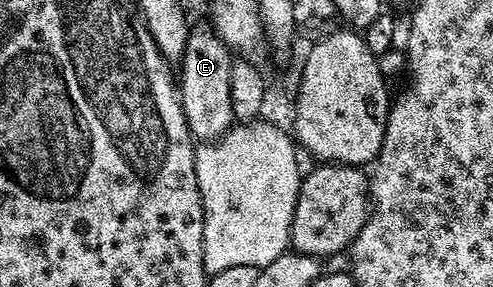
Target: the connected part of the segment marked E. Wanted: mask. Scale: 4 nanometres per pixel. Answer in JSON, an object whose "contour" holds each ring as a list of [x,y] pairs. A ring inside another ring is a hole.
{"contour":[[[193,26],[184,46],[184,53],[178,60],[178,94],[180,108],[188,122],[188,132],[196,141],[215,141],[223,137],[234,125],[232,102],[230,101],[230,73],[234,62],[233,52],[216,36],[211,26]]]}

